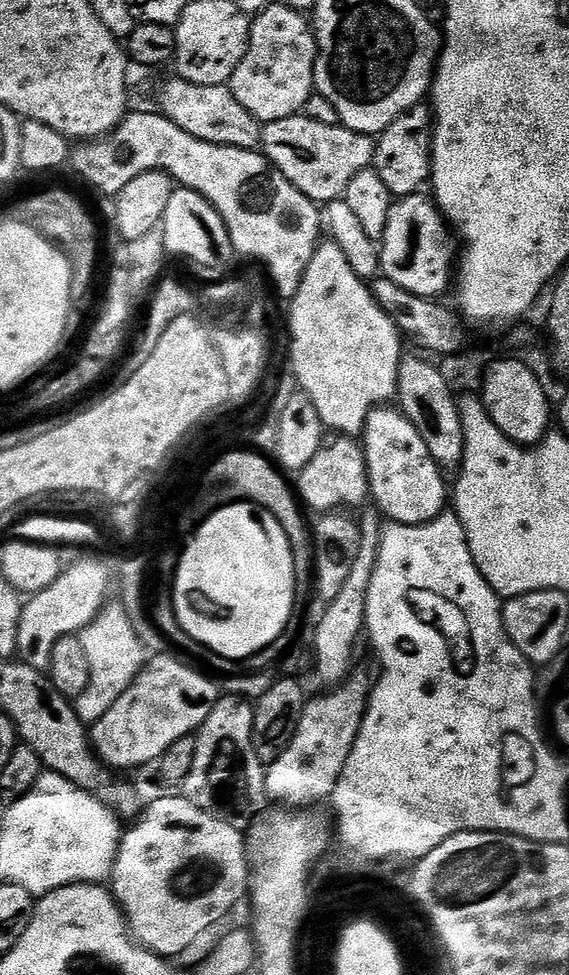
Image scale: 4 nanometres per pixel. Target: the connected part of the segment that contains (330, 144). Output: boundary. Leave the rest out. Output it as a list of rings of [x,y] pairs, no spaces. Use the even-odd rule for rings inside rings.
[[[297,114],[264,124],[260,133],[263,155],[302,194],[317,202],[339,200],[360,172],[369,171],[376,159],[376,140],[352,132],[340,124],[322,126],[310,117]]]

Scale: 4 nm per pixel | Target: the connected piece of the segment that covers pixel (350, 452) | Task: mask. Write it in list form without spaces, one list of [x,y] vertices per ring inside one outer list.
[[[332,438],[325,443],[320,452],[314,456],[314,462],[310,466],[302,469],[298,474],[300,480],[300,490],[298,496],[305,505],[309,504],[312,508],[317,508],[317,513],[328,514],[333,510],[344,510],[347,504],[360,504],[370,496],[368,486],[368,463],[364,457],[364,450],[361,441],[356,438]]]

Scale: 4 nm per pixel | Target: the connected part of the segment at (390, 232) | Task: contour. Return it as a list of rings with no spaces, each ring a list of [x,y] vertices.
[[[402,196],[393,203],[390,218],[386,218],[386,234],[379,241],[380,271],[387,280],[410,294],[440,298],[447,288],[449,291],[454,280],[454,269],[458,264],[457,241],[444,215],[425,196]]]

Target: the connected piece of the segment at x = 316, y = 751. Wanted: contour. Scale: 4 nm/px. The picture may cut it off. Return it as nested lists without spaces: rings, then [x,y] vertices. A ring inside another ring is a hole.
[[[353,674],[342,684],[337,684],[325,696],[316,696],[307,701],[304,713],[298,722],[298,730],[286,746],[286,750],[270,765],[264,774],[264,785],[268,791],[269,801],[277,800],[280,806],[287,806],[292,810],[308,810],[313,806],[320,806],[327,801],[336,790],[336,783],[340,781],[342,770],[354,750],[354,742],[360,737],[360,727],[368,709],[370,695],[370,680],[359,674]]]

